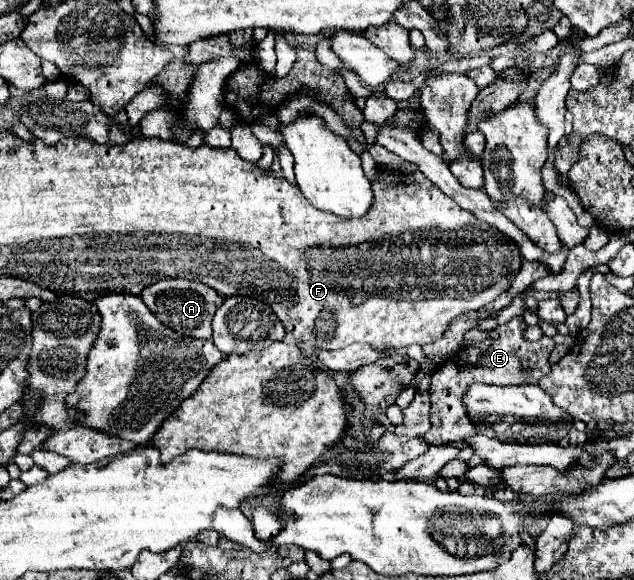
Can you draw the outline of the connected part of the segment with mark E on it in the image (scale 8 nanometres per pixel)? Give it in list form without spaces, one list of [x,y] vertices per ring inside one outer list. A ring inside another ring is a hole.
[[[514,317],[506,325],[498,325],[496,329],[488,331],[486,339],[472,347],[462,347],[458,353],[454,353],[450,359],[446,359],[438,369],[432,373],[430,379],[430,397],[432,397],[432,429],[424,435],[424,439],[432,445],[442,445],[450,441],[464,441],[472,435],[476,435],[476,423],[468,419],[468,411],[464,411],[464,391],[468,391],[468,385],[472,383],[496,383],[496,385],[522,385],[522,383],[538,383],[542,375],[550,371],[550,353],[554,349],[554,339],[548,335],[542,335],[538,341],[526,339],[528,325],[522,317]],[[522,367],[534,367],[530,379],[526,379],[520,369]]]

